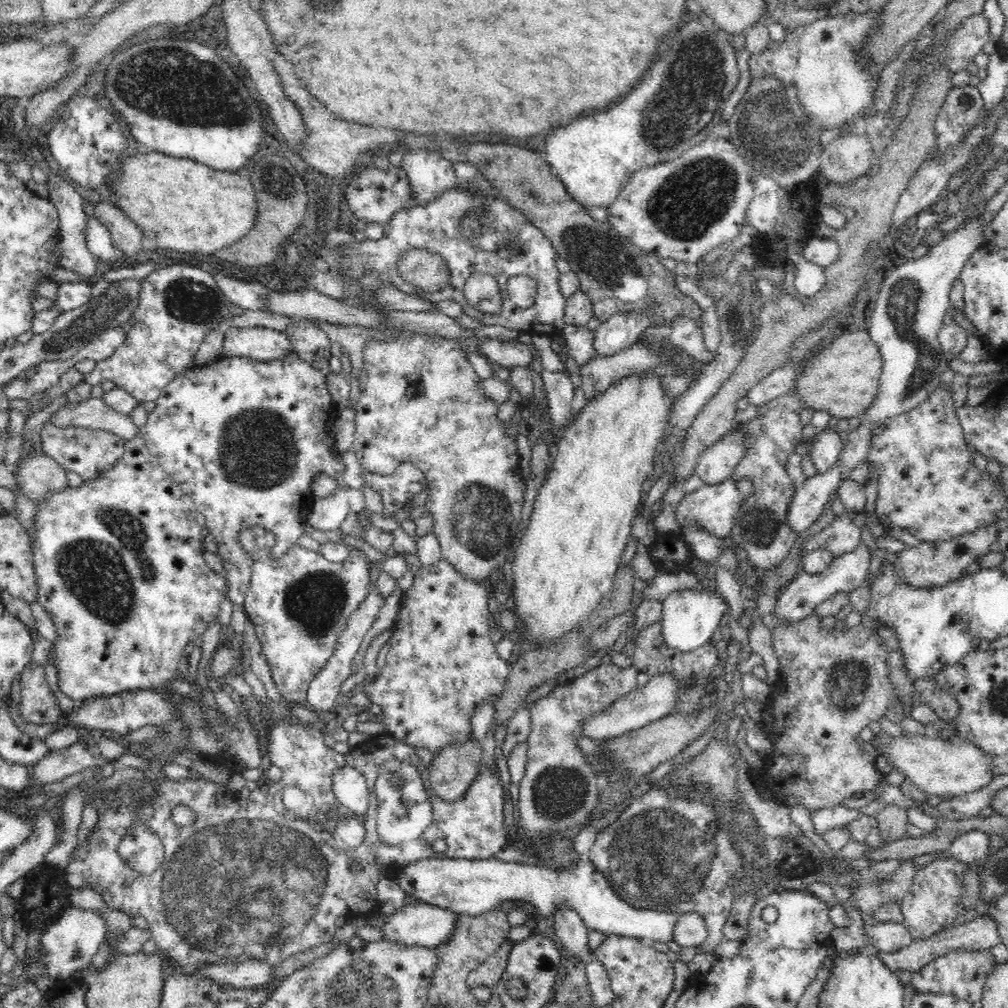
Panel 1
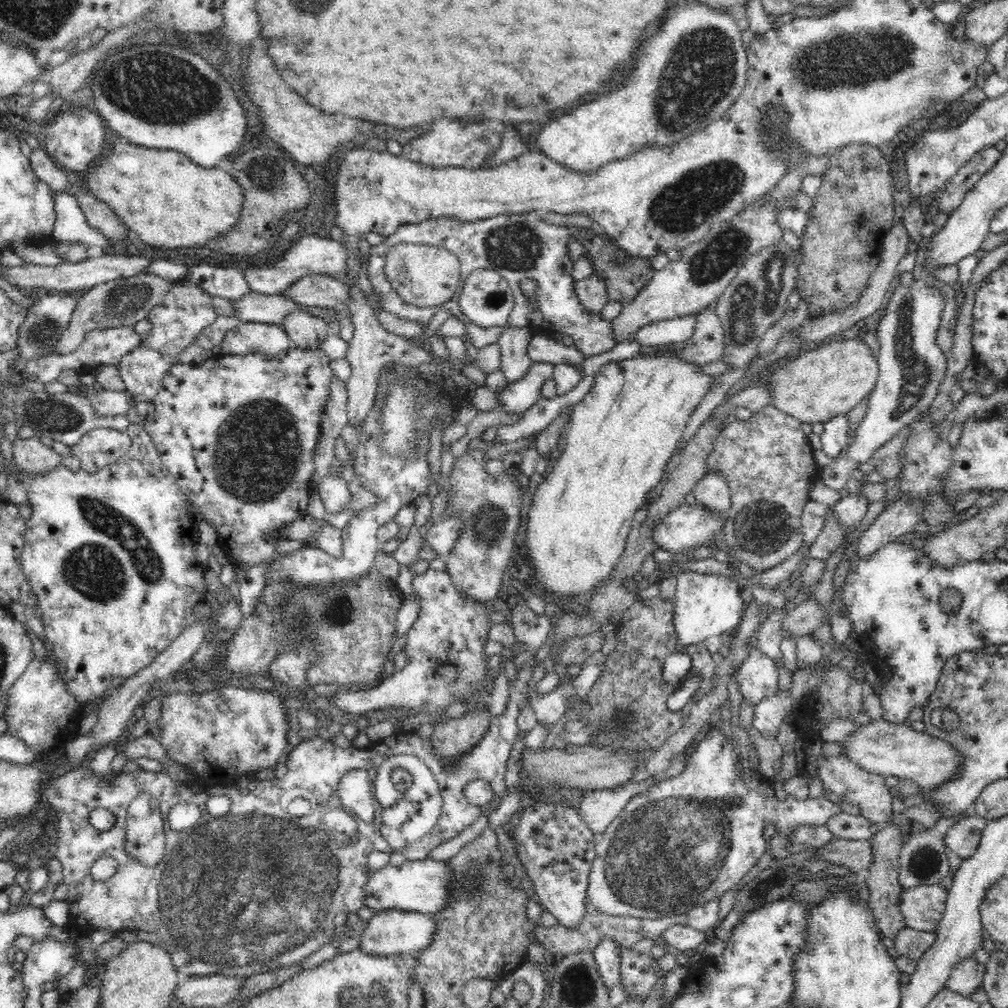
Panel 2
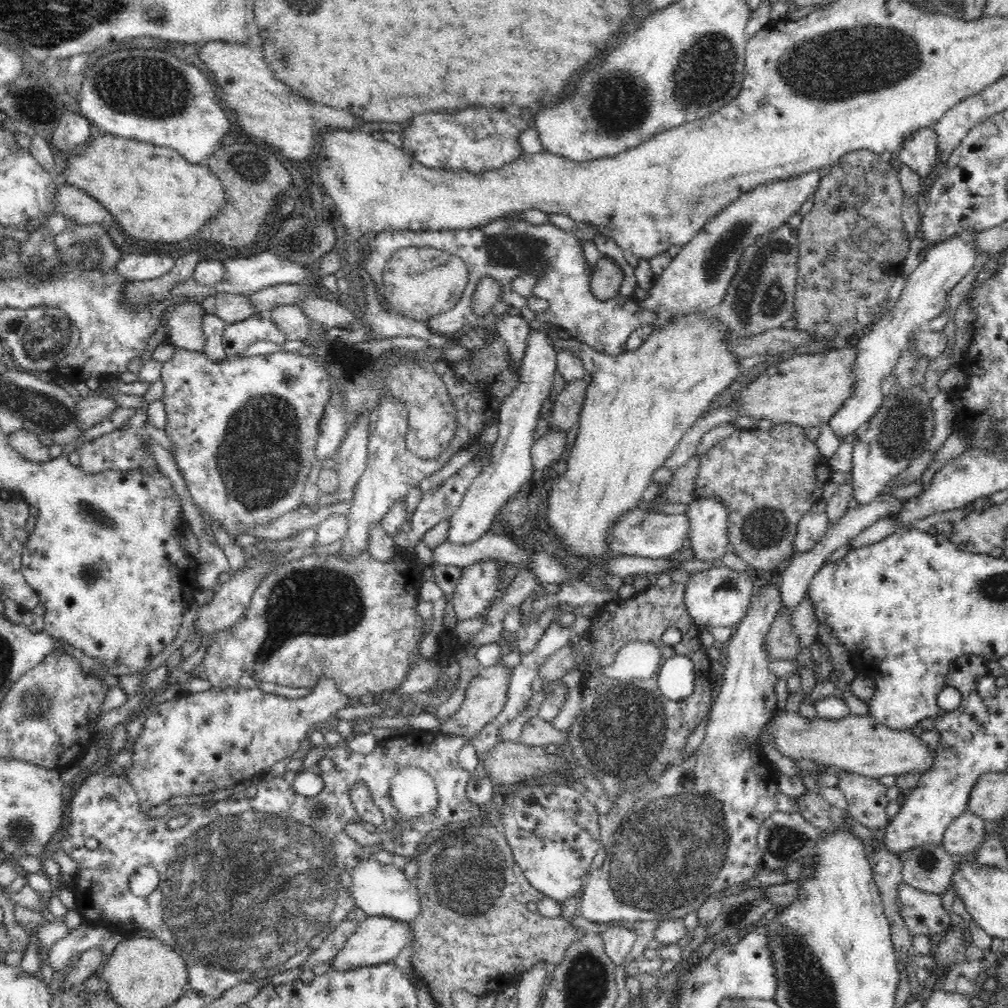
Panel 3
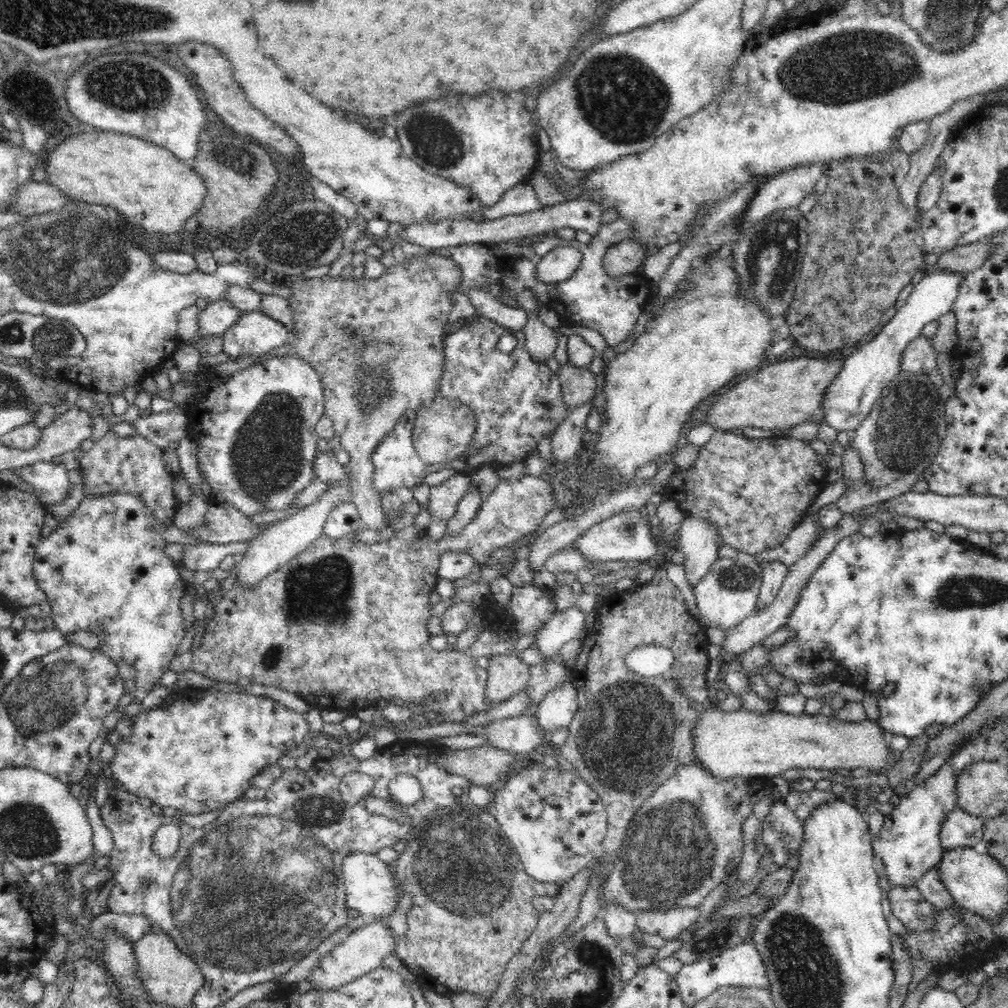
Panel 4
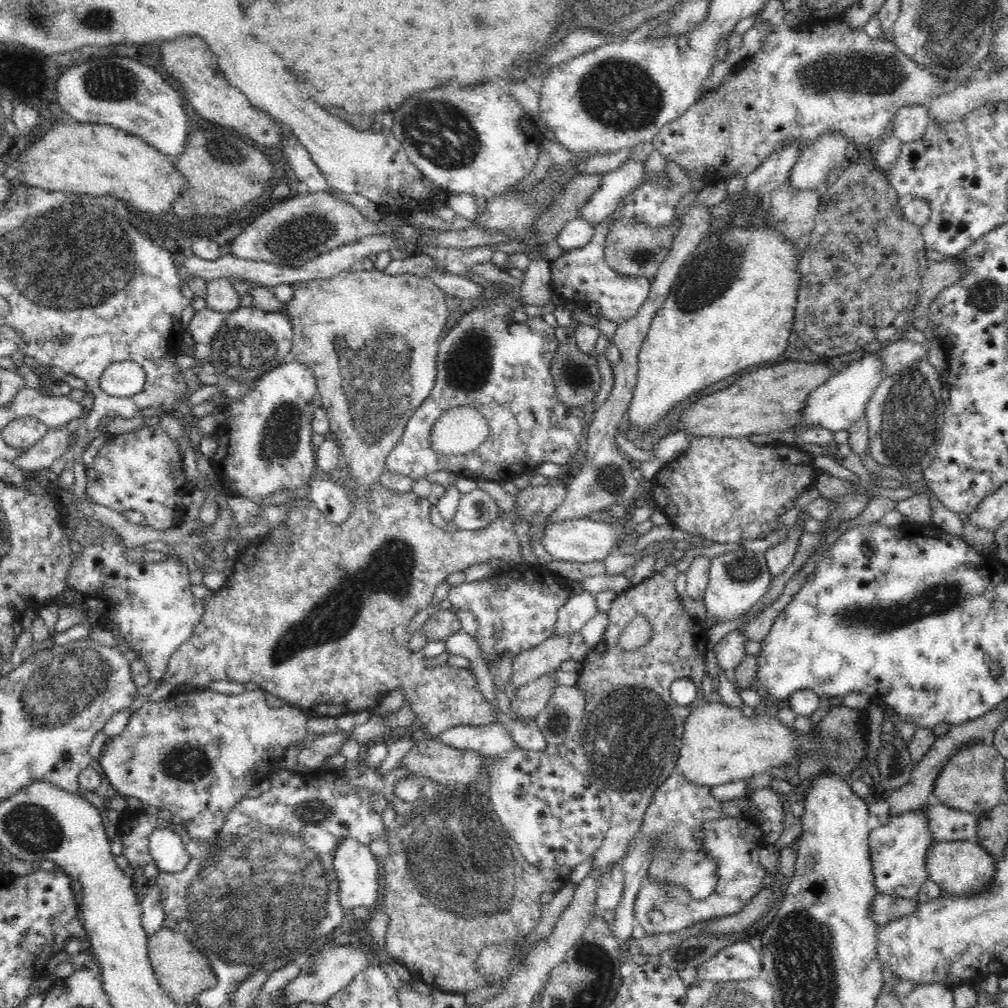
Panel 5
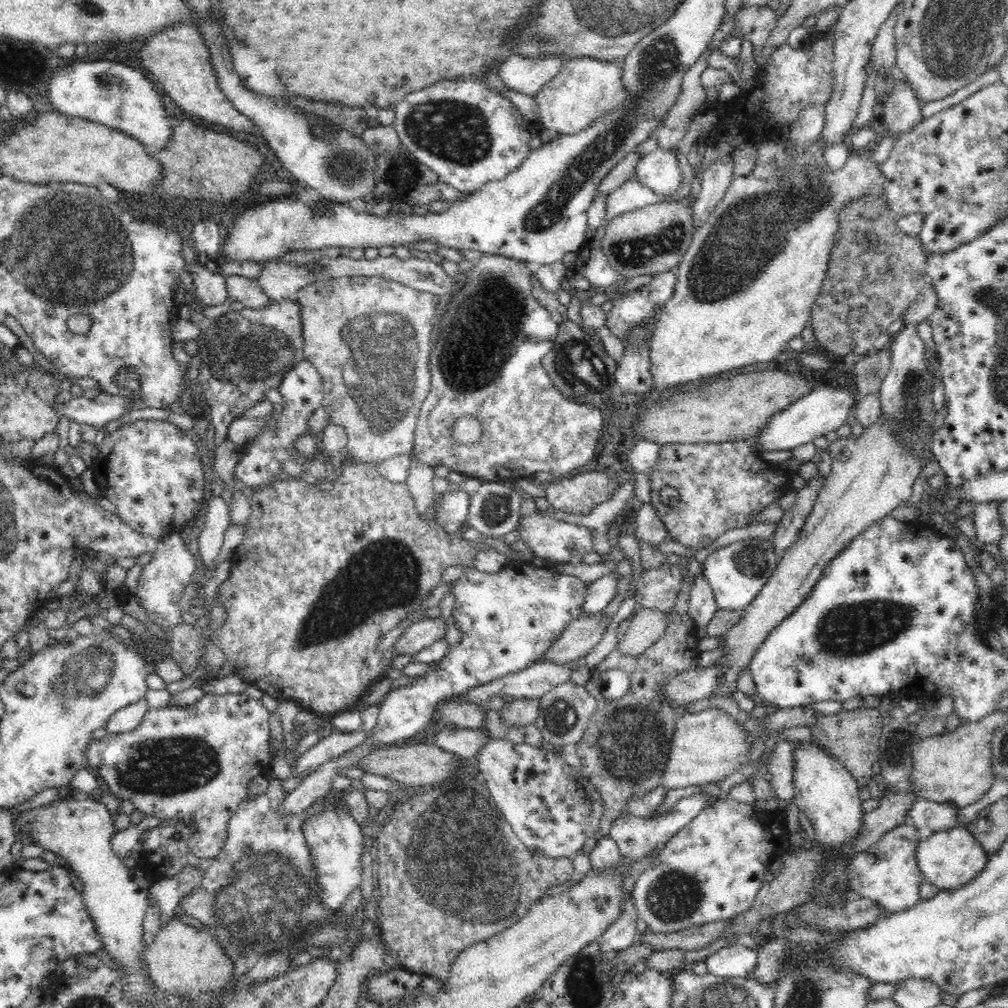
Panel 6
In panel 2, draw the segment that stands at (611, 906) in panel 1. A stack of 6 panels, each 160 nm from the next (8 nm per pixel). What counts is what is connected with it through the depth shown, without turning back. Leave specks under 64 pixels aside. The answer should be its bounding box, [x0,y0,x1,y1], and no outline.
[364,857,450,915]

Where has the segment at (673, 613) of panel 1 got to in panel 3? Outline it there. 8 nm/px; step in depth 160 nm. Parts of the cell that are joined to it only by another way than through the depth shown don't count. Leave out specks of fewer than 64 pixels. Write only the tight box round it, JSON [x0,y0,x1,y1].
[684,562,755,632]

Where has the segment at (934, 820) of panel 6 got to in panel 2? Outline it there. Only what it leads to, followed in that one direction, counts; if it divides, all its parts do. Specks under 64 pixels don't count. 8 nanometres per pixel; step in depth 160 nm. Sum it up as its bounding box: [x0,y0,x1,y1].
[944,813,987,860]

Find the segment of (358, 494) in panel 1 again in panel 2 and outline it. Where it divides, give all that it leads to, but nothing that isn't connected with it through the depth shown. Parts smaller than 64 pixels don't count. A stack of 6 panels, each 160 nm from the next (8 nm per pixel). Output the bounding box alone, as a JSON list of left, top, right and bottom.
[315,474,353,514]

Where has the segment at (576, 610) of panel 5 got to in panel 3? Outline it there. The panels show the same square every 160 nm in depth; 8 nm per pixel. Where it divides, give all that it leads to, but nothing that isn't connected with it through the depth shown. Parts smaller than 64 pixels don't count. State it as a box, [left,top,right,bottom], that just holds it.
[58,620,572,1002]

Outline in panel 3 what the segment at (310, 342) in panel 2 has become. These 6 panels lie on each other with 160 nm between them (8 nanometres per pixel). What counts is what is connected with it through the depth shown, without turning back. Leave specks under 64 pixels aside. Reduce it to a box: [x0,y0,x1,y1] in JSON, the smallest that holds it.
[268,304,310,340]

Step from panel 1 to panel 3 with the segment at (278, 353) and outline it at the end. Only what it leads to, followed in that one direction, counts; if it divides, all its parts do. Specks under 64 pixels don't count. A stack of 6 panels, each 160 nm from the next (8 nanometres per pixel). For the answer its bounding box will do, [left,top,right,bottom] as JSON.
[222,314,287,356]

